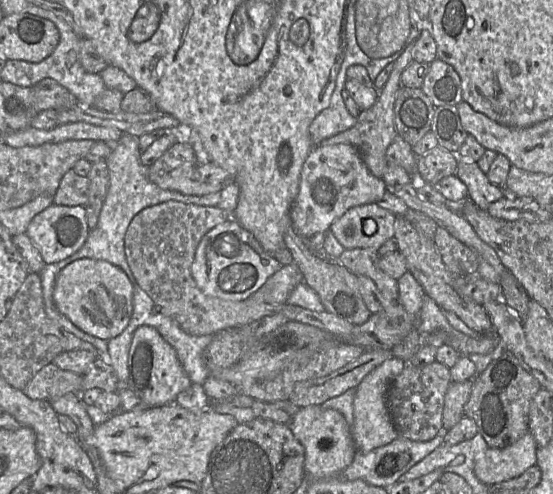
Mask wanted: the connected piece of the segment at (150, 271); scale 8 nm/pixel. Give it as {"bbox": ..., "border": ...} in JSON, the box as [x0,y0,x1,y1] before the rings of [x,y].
{"bbox":[124,201,355,336],"border":[[[167,201],[141,210],[131,220],[124,238],[127,263],[139,286],[151,297],[162,313],[173,318],[193,336],[249,325],[266,316],[283,314],[296,321],[324,330],[331,335],[349,334],[355,325],[326,311],[314,312],[288,304],[267,304],[252,297],[242,301],[223,300],[205,295],[197,286],[191,266],[201,238],[230,216],[217,206],[207,207],[179,201]]]}

